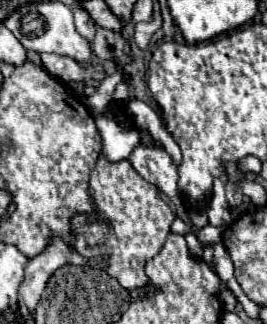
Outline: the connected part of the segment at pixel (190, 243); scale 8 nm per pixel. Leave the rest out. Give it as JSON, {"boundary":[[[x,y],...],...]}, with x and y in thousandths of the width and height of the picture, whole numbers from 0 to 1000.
{"boundary":[[[704,719],[693,725],[693,738],[700,747],[700,762],[708,762],[708,781],[715,781],[723,793],[753,799],[753,793],[760,793],[760,759],[738,731],[723,719]]]}

